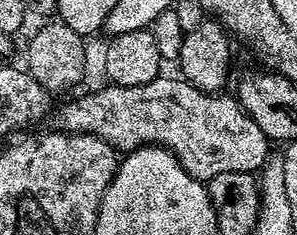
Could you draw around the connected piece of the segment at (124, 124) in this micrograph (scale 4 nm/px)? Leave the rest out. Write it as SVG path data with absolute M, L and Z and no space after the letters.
M161 74L154 82L146 82L142 86L112 84L97 92L88 92L85 96L62 105L57 112L55 109L50 116L51 127L57 132L81 132L87 136L97 136L120 154L145 146L167 148L176 155L181 166L201 182L214 178L214 174L226 174L226 170L259 173L270 155L270 141L266 134L262 134L262 130L258 130L258 122L250 118L235 95L209 94L198 90L185 79L173 76Z

